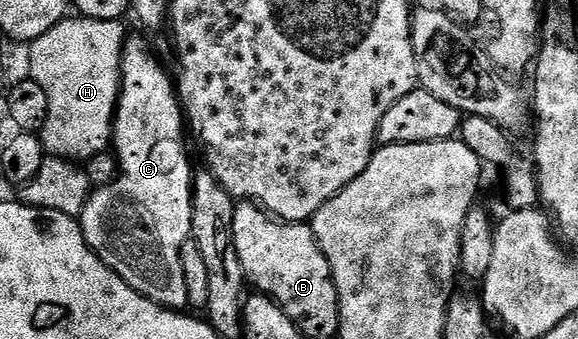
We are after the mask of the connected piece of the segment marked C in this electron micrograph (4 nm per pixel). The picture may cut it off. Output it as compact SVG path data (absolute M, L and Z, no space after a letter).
M127 35L126 43L122 46L122 87L118 93L118 107L114 110L114 131L112 133L112 148L118 157L119 174L111 184L105 184L102 188L94 188L90 194L90 201L81 214L80 223L82 233L86 239L86 245L98 255L98 257L114 271L121 280L132 290L136 290L144 298L156 302L165 308L182 310L190 303L188 298L188 282L184 282L184 262L182 261L182 248L192 236L192 210L194 209L194 178L195 169L190 169L190 156L186 153L186 136L188 128L184 123L184 113L178 99L178 89L175 81L162 69L160 61L154 57L150 44L142 36Z

